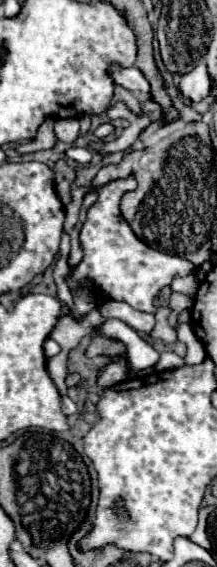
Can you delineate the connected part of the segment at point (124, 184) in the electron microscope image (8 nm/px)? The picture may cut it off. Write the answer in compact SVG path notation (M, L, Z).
M135 175L125 179L115 179L99 189L97 201L87 209L87 221L81 227L79 243L83 249L83 259L71 269L71 277L85 289L97 289L99 297L105 301L125 301L133 309L143 309L155 313L155 297L165 285L171 285L175 277L185 277L197 267L177 255L165 255L153 251L143 241L137 239L131 225L123 219L119 201L127 191L135 191Z

